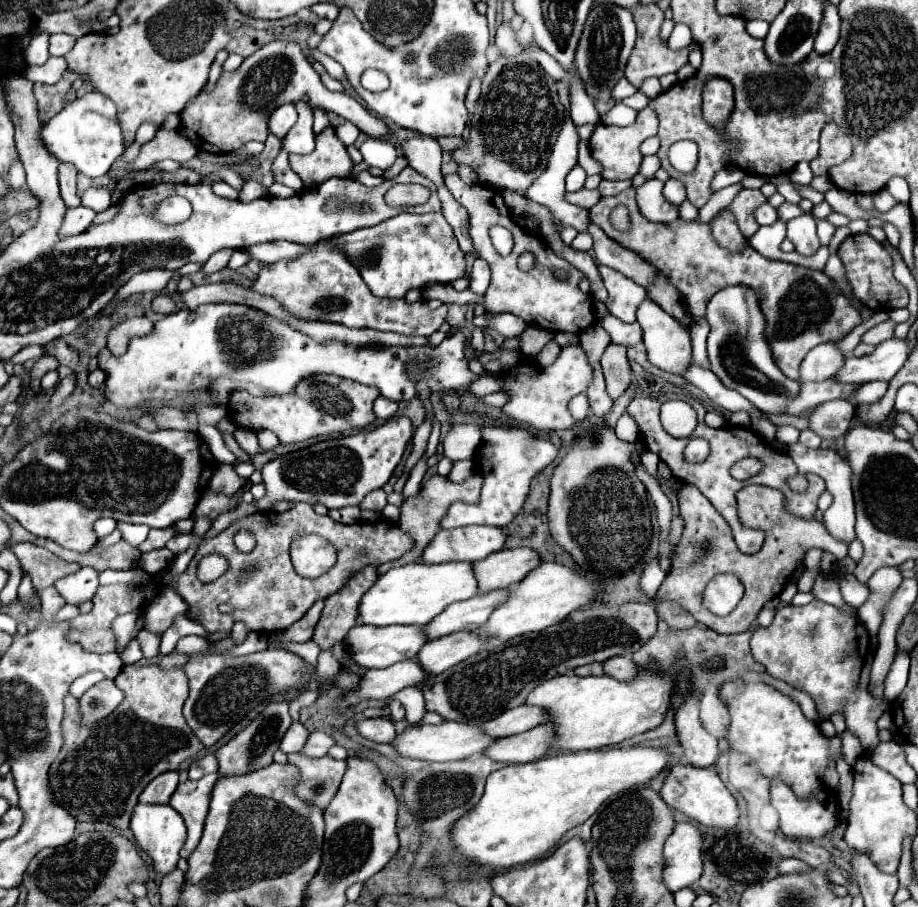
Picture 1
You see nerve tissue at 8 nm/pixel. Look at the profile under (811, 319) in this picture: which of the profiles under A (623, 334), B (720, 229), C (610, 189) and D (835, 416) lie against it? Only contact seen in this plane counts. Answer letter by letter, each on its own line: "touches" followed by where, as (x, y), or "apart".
A: apart
B: touches (722, 246)
C: touches (617, 193)
D: apart

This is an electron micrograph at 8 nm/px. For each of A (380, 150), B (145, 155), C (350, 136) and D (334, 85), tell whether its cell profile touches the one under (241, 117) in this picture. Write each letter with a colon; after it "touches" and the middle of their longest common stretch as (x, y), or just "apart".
A: touches (386, 140)
B: touches (188, 139)
C: touches (354, 125)
D: touches (322, 82)

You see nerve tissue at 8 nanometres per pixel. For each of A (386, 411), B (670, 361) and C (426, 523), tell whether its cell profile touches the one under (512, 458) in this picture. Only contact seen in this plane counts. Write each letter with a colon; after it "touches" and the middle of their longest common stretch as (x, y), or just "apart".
A: apart
B: apart
C: touches (464, 501)

